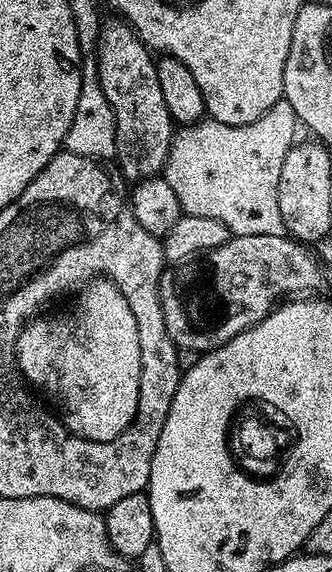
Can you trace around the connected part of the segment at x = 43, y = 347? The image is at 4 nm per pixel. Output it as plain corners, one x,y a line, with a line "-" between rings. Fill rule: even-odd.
97,278
85,284
83,288
79,289
76,298
76,305
73,306
72,312
64,312
61,316
41,315
39,318
33,318
25,324
24,328
20,331
20,337
16,343
16,362
20,366
21,376
24,377
29,385
35,386
37,384
38,387
45,388
60,403
61,410
65,412
62,416
63,422
73,436
81,436
94,442
110,442
114,438
118,438
118,434
122,434
132,425
132,419
138,410
138,398
140,397
138,322
134,318
134,310
130,310
130,302
122,294
122,290
117,284
112,283
107,278

